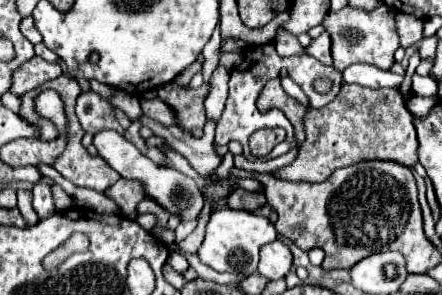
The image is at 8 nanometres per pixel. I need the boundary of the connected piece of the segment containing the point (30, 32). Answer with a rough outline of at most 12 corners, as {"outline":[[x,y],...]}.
{"outline":[[32,17],[22,19],[20,31],[32,45],[42,41]]}

